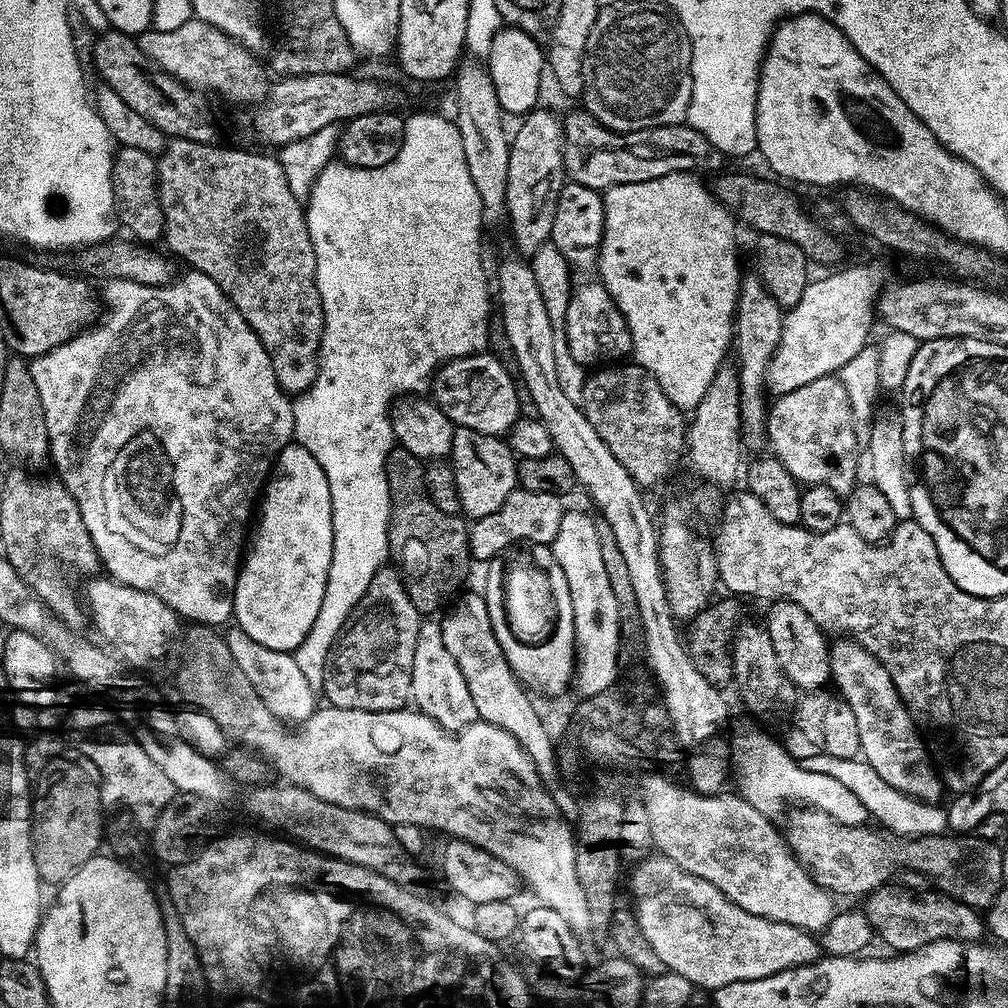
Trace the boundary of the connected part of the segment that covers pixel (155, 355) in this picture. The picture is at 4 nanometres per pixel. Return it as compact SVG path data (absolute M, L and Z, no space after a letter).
M188 270L181 280L176 278L162 285L139 284L119 278L108 278L104 282L104 300L108 303L108 313L99 317L100 324L98 320L85 327L65 344L59 344L40 356L31 357L29 363L30 374L38 386L46 416L48 451L51 463L56 463L55 475L78 502L78 510L82 510L82 522L86 522L86 530L100 556L103 571L108 571L105 573L111 579L160 596L162 602L166 602L166 606L173 608L177 616L185 621L196 620L192 622L200 626L227 625L233 619L234 590L242 563L242 549L246 544L244 527L247 524L249 527L254 505L273 471L277 456L293 439L292 400L281 390L274 374L274 366L246 318L238 314L226 294L222 294L220 287L206 274Z

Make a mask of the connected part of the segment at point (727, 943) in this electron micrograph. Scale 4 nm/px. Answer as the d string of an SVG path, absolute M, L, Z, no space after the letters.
M648 854L632 872L634 915L665 969L682 974L697 989L715 990L730 982L770 974L821 959L819 939L805 928L774 922L742 910L718 886L682 870L670 858Z

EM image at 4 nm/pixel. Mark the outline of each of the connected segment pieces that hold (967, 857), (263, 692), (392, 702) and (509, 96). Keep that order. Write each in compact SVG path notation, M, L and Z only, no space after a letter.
M804 808L792 816L792 821L786 827L786 839L792 847L792 852L800 859L801 864L811 872L812 877L823 888L840 896L860 896L879 888L889 879L892 868L901 864L901 869L912 869L921 872L929 878L931 887L935 891L962 901L966 906L977 910L987 910L996 901L996 895L1005 884L1006 878L1002 874L1002 862L1006 859L1005 853L1000 853L1000 844L995 840L984 840L975 834L923 834L905 838L900 835L882 834L879 836L874 829L864 824L841 824L839 820L816 809Z
M239 626L229 627L228 630L226 639L230 646L230 654L234 654L234 662L238 662L242 674L250 678L250 686L254 686L258 698L266 702L266 710L270 710L270 714L274 714L288 726L300 726L309 720L318 707L318 692L310 686L310 682L306 682L295 655L282 650L270 650L270 646L254 642L254 638L250 638L250 634L246 634L246 630Z
M380 568L332 643L324 667L323 699L346 710L385 712L405 707L412 694L414 646L421 623L422 613L410 602L399 568Z
M511 26L501 27L500 32L494 34L494 42L486 57L486 67L488 77L494 82L494 94L498 94L501 112L505 114L513 112L516 118L520 118L537 107L539 100L536 99L540 96L540 83L543 82L544 76L546 80L546 52L537 37Z

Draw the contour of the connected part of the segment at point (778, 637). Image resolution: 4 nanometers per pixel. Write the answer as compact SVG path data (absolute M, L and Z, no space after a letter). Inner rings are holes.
M773 600L767 605L768 620L766 620L767 630L770 638L773 639L774 654L780 663L780 668L785 675L796 685L797 689L812 692L815 688L820 688L830 680L828 670L828 654L830 651L829 641L823 628L818 627L814 618L802 610L793 600Z

